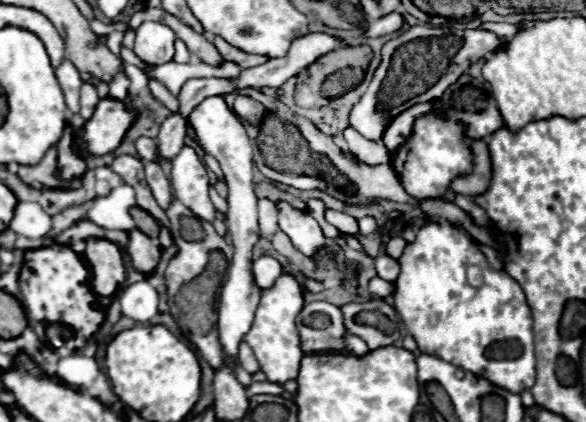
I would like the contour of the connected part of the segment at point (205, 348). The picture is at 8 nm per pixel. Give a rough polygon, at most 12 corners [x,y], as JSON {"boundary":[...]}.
{"boundary":[[212,328],[204,336],[190,336],[190,342],[210,362],[222,366],[218,332]]}

